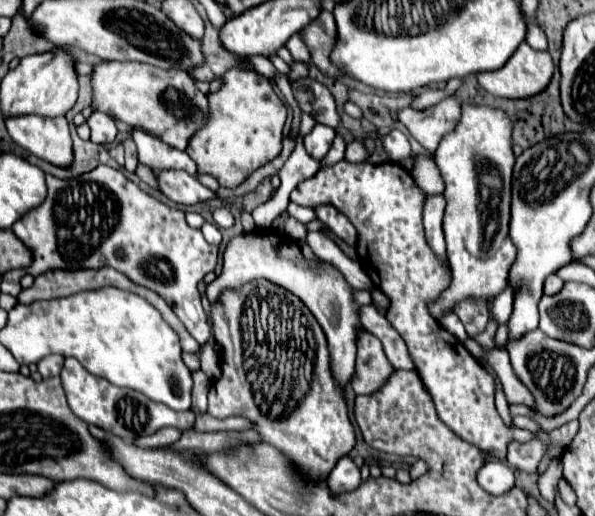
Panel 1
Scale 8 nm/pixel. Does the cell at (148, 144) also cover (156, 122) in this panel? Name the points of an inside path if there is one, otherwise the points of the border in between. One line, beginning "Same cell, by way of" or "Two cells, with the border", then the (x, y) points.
Two cells, with the border (130, 133), (132, 130), (142, 129), (147, 131), (147, 133), (156, 135), (167, 145), (171, 145), (172, 148), (186, 151)

